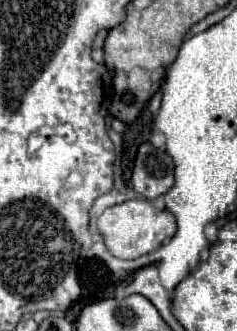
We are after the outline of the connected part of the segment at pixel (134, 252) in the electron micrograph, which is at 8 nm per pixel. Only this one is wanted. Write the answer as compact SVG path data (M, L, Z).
M160 196L153 201L129 199L119 205L109 207L97 219L99 233L103 235L103 241L105 241L111 255L115 255L119 259L137 259L141 255L147 255L147 253L159 249L159 245L163 245L167 239L171 239L177 233L177 223L175 223L173 213L169 213L167 209L157 211L157 202L160 199L164 198Z

